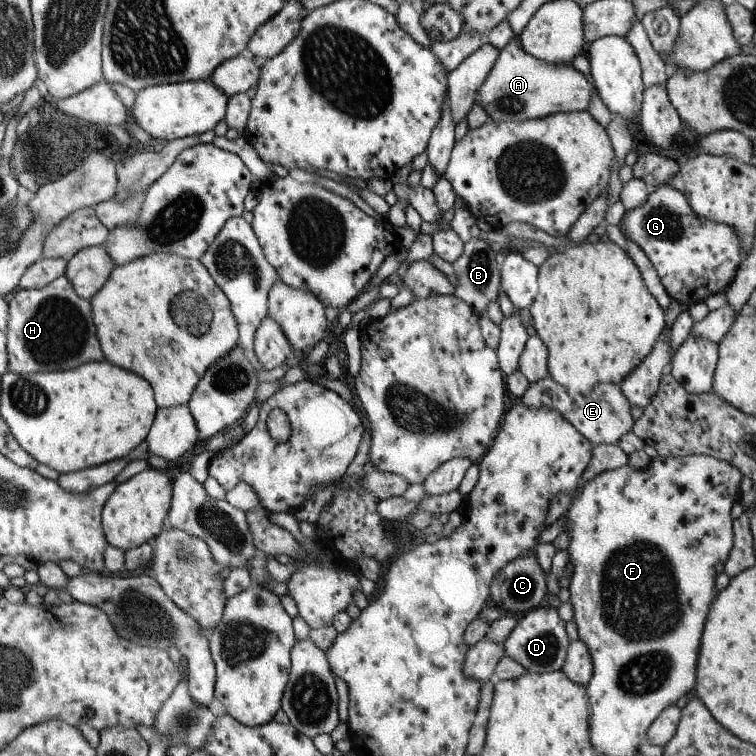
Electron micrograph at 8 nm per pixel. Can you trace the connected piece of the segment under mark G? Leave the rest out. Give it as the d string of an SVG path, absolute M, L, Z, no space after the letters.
M670 183L649 191L647 198L639 206L625 211L619 228L622 226L628 239L639 246L651 262L668 296L687 307L704 301L710 294L724 292L735 278L740 262L748 255L742 251L738 232L732 226L698 217L690 209L684 193Z

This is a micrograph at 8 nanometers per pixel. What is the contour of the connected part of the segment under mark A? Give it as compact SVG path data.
M514 36L499 51L488 77L477 89L474 102L477 101L484 108L489 119L494 121L522 121L534 118L543 118L555 113L576 113L587 111L590 93L594 90L594 84L572 65L547 64L524 52L516 44Z

